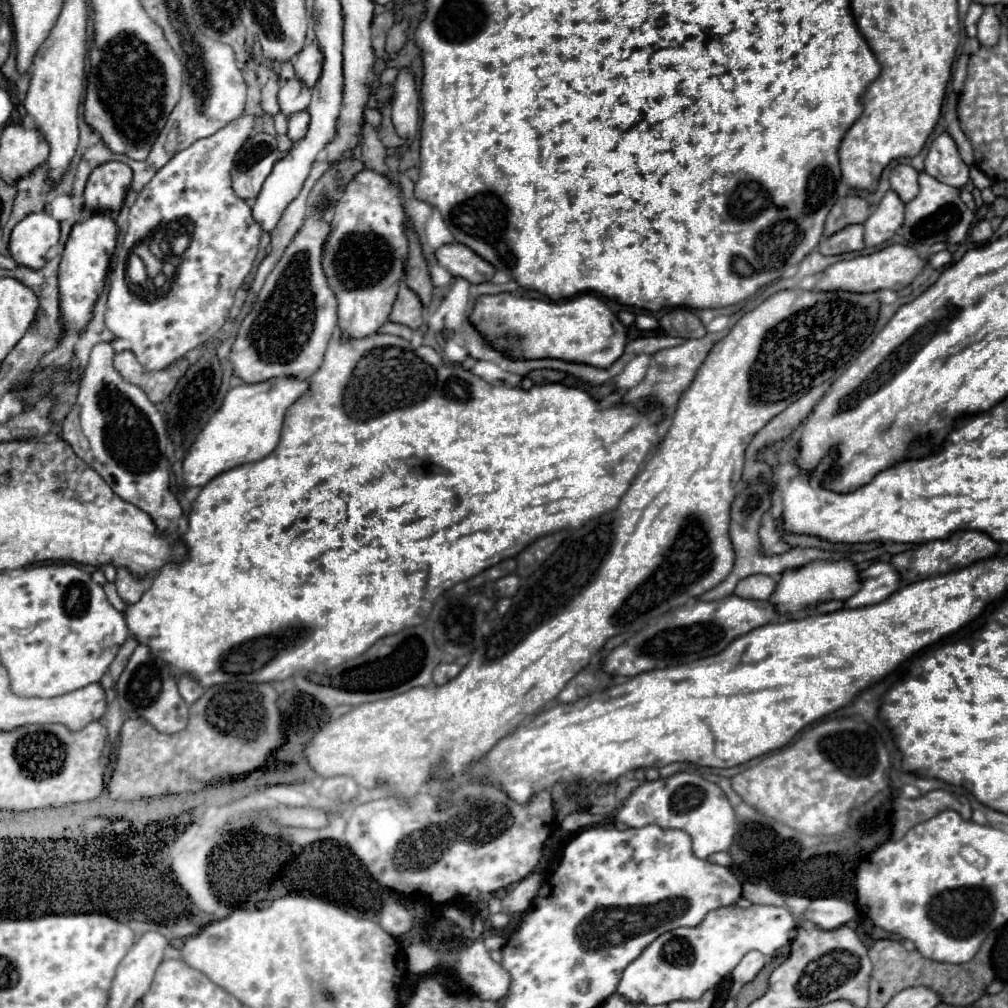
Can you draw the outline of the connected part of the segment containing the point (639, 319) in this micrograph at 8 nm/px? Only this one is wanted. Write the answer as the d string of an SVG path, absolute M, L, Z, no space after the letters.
M638 314L636 316L636 326L640 330L658 330L658 320L654 316L648 316L648 314Z

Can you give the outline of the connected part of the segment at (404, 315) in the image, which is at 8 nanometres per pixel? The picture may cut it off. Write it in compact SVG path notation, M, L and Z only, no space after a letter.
M402 284L388 320L396 322L396 324L404 324L410 330L418 330L422 326L422 322L424 322L422 314L424 314L424 308L422 308L420 298L410 288L406 288Z

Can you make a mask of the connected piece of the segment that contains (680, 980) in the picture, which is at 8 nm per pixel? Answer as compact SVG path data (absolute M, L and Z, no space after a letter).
M726 906L712 910L700 926L664 932L646 946L644 952L626 966L618 984L618 994L648 1006L670 1004L674 1000L698 1000L706 990L718 986L746 952L760 950L766 956L774 956L776 950L794 940L794 934L796 922L782 906Z

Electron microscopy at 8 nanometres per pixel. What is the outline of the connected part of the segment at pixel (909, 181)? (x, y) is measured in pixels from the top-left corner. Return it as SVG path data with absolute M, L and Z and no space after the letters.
M898 164L890 172L890 186L902 202L910 202L918 194L918 172L908 164Z

